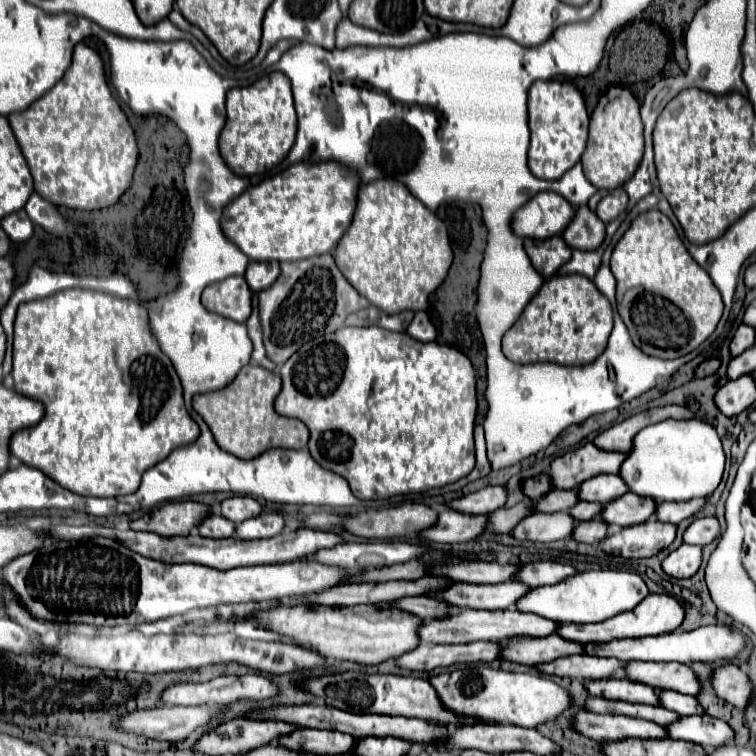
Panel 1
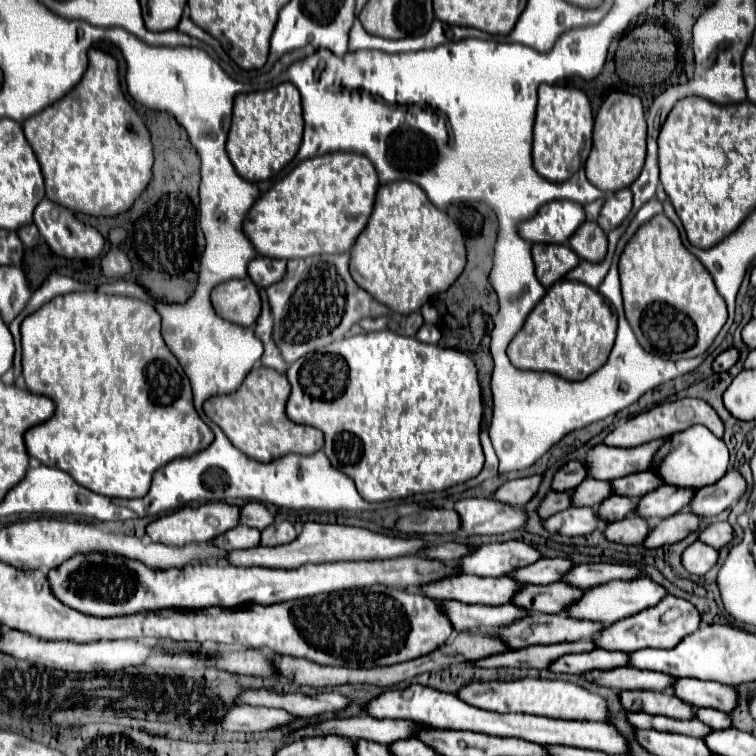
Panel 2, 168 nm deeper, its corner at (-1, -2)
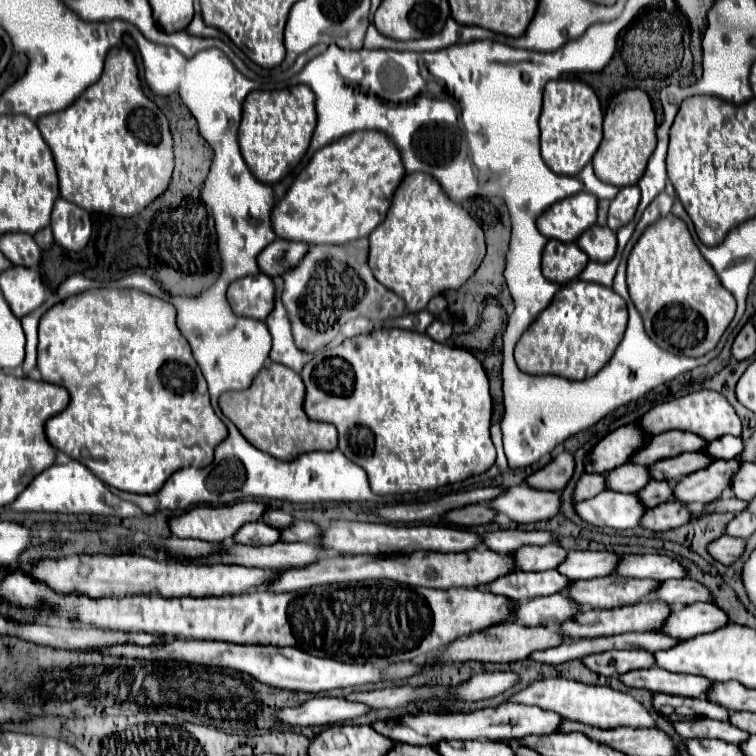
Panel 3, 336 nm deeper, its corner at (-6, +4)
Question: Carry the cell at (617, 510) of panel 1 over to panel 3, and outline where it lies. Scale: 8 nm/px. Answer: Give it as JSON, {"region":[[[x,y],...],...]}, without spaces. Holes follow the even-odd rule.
{"region":[[[732,458],[732,460],[714,460],[708,468],[694,472],[680,480],[674,488],[674,494],[680,502],[692,504],[692,502],[714,502],[720,498],[720,494],[730,488],[730,480],[740,468],[742,460]]]}

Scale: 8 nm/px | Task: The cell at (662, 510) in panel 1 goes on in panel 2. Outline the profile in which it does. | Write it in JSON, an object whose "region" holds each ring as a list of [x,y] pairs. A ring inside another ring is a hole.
{"region":[[[729,470],[719,482],[699,488],[687,506],[687,512],[697,516],[717,516],[729,508],[745,492],[745,480],[737,470]]]}

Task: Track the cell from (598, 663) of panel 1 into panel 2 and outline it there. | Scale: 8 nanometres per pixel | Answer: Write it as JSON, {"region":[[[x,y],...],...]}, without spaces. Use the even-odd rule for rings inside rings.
{"region":[[[611,668],[607,672],[585,672],[585,680],[607,686],[613,690],[669,690],[673,686],[673,678],[661,672],[637,670],[637,668]]]}

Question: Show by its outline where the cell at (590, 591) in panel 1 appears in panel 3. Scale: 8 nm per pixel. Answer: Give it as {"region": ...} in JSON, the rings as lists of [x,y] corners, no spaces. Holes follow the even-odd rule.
{"region":[[[690,578],[662,582],[660,590],[656,590],[656,596],[658,596],[658,600],[672,604],[674,608],[688,606],[692,602],[714,602],[710,588],[706,584],[700,584]]]}

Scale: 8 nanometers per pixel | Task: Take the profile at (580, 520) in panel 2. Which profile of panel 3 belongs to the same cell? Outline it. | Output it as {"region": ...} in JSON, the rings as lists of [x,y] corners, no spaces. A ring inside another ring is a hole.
{"region":[[[604,490],[596,498],[578,502],[576,510],[588,524],[626,530],[636,528],[648,508],[644,506],[644,502],[640,502],[638,494],[620,494],[614,490]]]}

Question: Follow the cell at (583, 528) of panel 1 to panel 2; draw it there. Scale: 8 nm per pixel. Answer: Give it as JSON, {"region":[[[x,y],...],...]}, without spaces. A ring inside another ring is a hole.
{"region":[[[635,514],[635,516],[627,516],[627,520],[617,520],[607,524],[603,536],[619,544],[639,544],[647,536],[647,532],[649,532],[647,522]]]}

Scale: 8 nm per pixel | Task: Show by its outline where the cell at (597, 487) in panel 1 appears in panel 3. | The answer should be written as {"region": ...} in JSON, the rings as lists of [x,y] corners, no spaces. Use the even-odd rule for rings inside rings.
{"region":[[[684,452],[672,458],[664,458],[656,464],[652,464],[652,478],[654,480],[668,480],[668,482],[680,482],[680,478],[686,478],[688,474],[706,468],[712,462],[708,454],[704,452]]]}

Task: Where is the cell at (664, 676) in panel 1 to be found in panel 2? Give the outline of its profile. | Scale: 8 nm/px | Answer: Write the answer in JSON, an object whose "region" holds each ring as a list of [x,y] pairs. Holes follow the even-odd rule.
{"region":[[[675,678],[673,694],[691,706],[715,708],[721,712],[731,712],[737,704],[737,694],[731,686],[709,680],[703,682],[695,678]]]}

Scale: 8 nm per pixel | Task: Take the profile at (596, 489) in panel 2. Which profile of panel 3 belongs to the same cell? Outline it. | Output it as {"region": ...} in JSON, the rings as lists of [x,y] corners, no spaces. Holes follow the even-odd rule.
{"region":[[[628,462],[608,474],[608,488],[616,492],[640,492],[652,480],[648,470],[650,468],[646,466],[636,466]]]}

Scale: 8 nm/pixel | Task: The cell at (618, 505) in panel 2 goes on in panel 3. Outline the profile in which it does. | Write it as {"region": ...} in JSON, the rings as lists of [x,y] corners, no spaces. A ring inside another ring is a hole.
{"region":[[[652,480],[652,482],[648,482],[648,486],[646,486],[644,490],[640,490],[638,494],[640,494],[642,502],[644,502],[648,508],[658,506],[658,504],[668,502],[668,500],[674,498],[674,490],[672,490],[672,486],[670,486],[668,480]]]}

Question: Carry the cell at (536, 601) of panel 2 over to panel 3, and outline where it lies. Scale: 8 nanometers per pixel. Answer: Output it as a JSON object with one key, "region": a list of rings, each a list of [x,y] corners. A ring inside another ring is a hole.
{"region":[[[604,576],[592,580],[572,582],[566,590],[574,602],[582,608],[620,608],[628,604],[636,604],[656,592],[660,582],[652,582],[650,578],[620,578],[620,576]]]}

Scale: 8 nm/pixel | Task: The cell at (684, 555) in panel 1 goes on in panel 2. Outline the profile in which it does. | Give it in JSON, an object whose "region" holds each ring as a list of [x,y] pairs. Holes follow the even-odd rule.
{"region":[[[695,542],[691,546],[685,548],[683,556],[681,556],[681,562],[683,562],[683,568],[691,574],[697,574],[697,576],[703,576],[705,572],[709,572],[715,562],[717,562],[717,550],[703,544],[703,542]]]}

